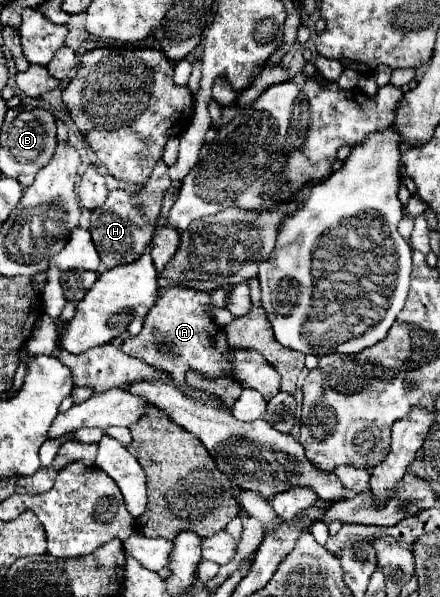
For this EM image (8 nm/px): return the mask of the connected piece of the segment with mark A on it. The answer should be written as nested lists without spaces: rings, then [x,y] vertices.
[[[167,288],[161,292],[159,302],[145,316],[143,330],[137,336],[127,336],[121,344],[127,356],[139,358],[155,370],[161,370],[175,384],[185,382],[187,372],[195,372],[203,378],[229,376],[243,388],[253,388],[269,402],[279,394],[281,376],[269,366],[269,362],[257,350],[235,350],[227,344],[227,336],[219,324],[213,322],[209,312],[209,296],[191,288]]]

